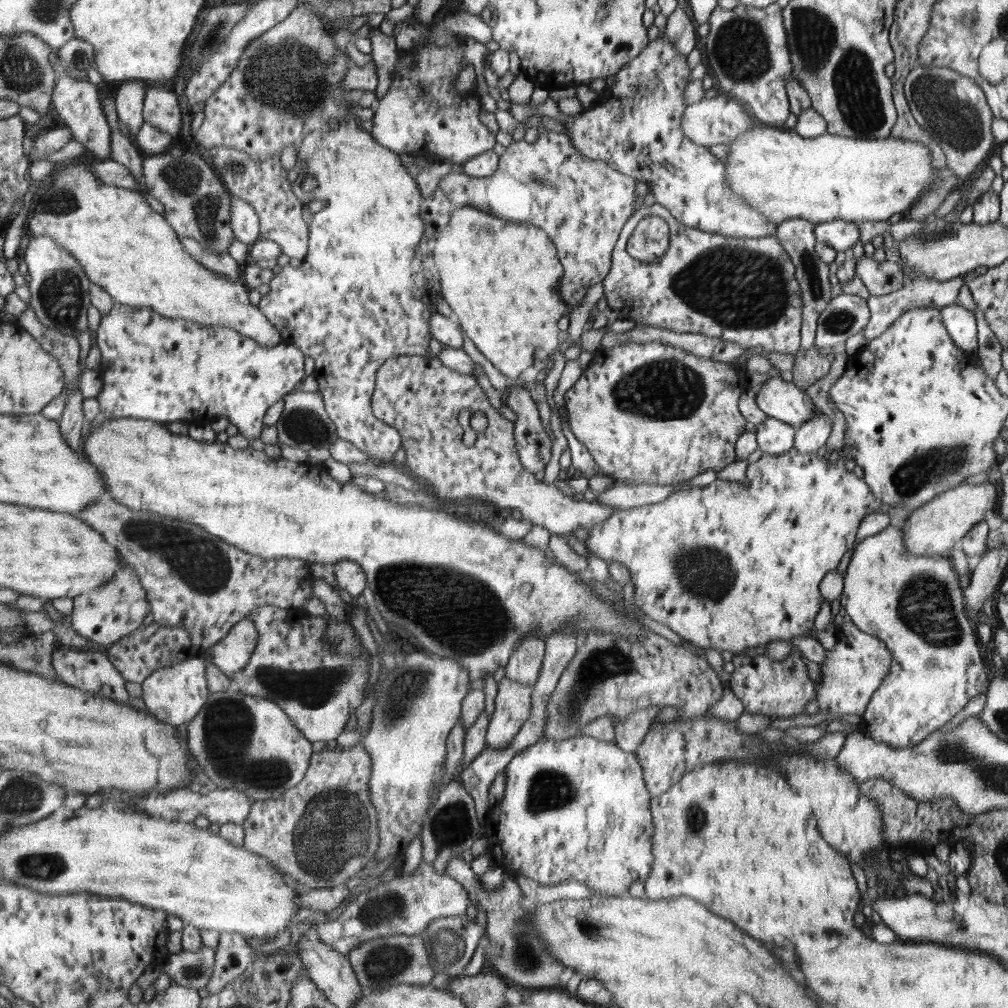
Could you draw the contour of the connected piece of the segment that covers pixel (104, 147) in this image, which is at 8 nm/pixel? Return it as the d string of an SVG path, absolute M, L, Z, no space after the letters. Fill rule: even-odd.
M62 68L60 77L56 78L55 92L52 93L51 103L57 119L63 121L66 126L70 126L74 139L82 143L86 150L102 160L112 158L111 128L100 104L97 85L87 80L73 78L68 75L65 68Z

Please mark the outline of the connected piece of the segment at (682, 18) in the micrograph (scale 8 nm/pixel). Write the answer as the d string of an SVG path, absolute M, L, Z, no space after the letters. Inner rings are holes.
M677 6L676 10L668 17L662 37L673 41L676 50L680 50L680 54L687 57L694 50L696 38L698 38L694 25L695 23L686 14L686 9Z

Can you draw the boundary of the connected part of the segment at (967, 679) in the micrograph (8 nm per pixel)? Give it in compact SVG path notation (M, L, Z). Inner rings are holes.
M892 525L884 528L882 532L868 536L856 545L853 550L851 560L848 567L844 568L843 574L843 591L840 595L840 604L844 607L845 613L850 616L850 620L866 634L878 638L886 645L886 648L892 652L892 663L890 663L890 671L888 675L882 679L876 691L873 692L870 702L868 702L866 711L863 712L862 723L860 724L861 731L873 740L882 742L890 747L903 749L918 745L924 741L932 732L940 728L944 728L946 723L959 714L978 694L987 694L988 684L990 684L990 676L988 676L988 668L984 666L980 648L976 643L974 628L970 625L969 616L965 612L965 602L963 589L960 586L960 581L956 571L953 568L952 562L942 555L918 555L912 554L906 550L904 540L902 540L902 530Z

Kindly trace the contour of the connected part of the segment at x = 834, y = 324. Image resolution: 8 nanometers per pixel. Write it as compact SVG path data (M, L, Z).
M841 294L831 300L817 320L816 346L834 348L850 336L863 332L870 320L867 302L852 294Z

